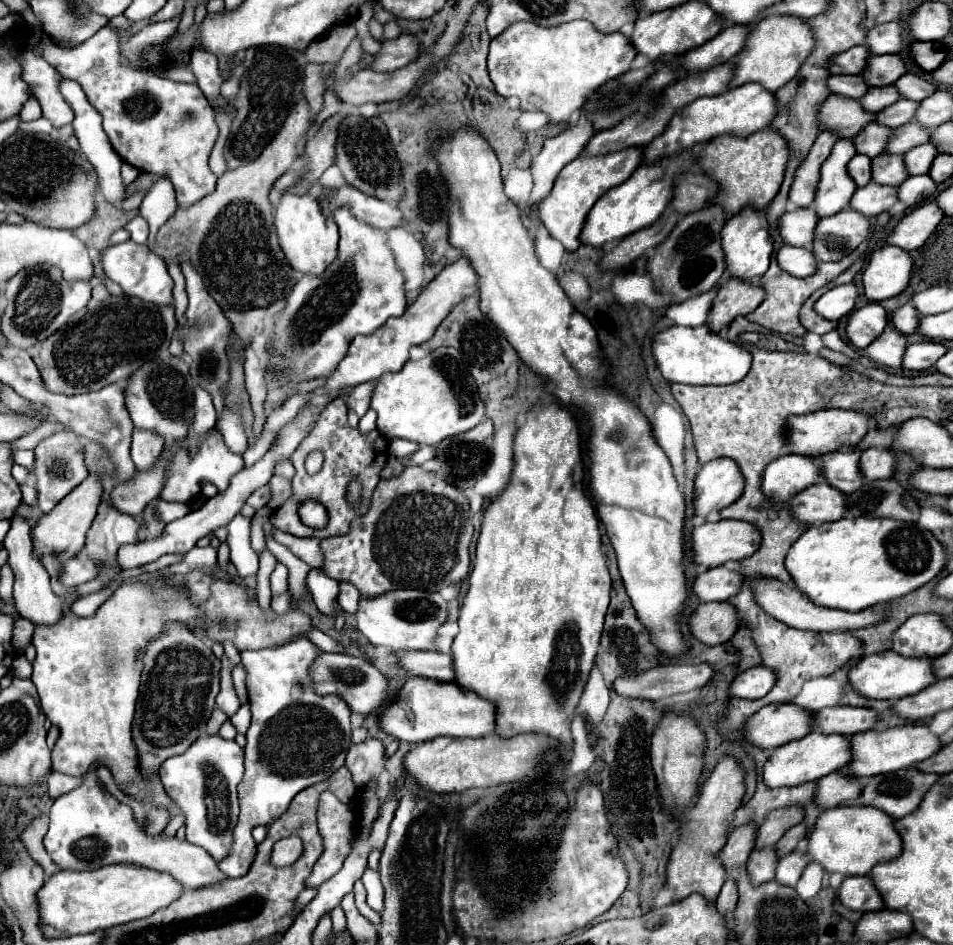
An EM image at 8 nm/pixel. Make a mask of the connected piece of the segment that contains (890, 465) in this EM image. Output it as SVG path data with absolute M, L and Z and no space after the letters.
M866 449L860 453L860 471L868 481L892 477L894 465L896 465L896 457L892 451Z

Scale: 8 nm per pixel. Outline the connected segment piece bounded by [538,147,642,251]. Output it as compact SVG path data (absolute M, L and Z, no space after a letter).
M630 147L614 155L598 155L598 157L580 155L578 159L568 163L556 177L550 195L542 199L538 205L540 221L548 229L550 237L560 241L566 251L576 251L580 247L578 235L582 231L588 211L610 187L618 187L620 183L624 183L640 163L642 163L642 149L638 147Z

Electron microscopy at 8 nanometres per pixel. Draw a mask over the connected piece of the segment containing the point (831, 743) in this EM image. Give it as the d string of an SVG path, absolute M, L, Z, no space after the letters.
M812 731L802 739L790 741L774 749L774 753L764 763L764 769L762 769L764 785L770 789L796 787L808 781L818 781L820 777L838 771L838 767L842 767L842 763L850 759L850 755L846 755L846 739L848 739L846 735L818 735L818 731Z

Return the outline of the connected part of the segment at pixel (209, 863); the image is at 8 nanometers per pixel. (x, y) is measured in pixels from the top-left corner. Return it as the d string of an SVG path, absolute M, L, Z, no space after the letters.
M98 763L88 769L82 785L58 797L50 809L50 827L44 837L44 847L60 869L86 871L114 863L134 863L154 867L156 871L170 871L188 889L198 889L202 885L226 879L226 875L218 871L216 861L202 847L192 845L186 839L178 839L176 835L148 835L146 827L134 819L132 809L118 803L116 797L104 791L104 787L98 783L96 769Z

